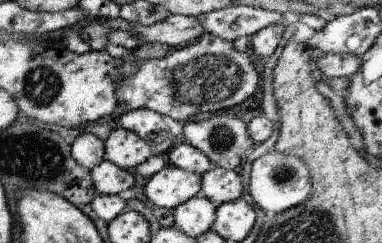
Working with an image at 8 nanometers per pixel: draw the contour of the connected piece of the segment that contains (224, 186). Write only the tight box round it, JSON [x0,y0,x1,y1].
[200,166,242,207]

